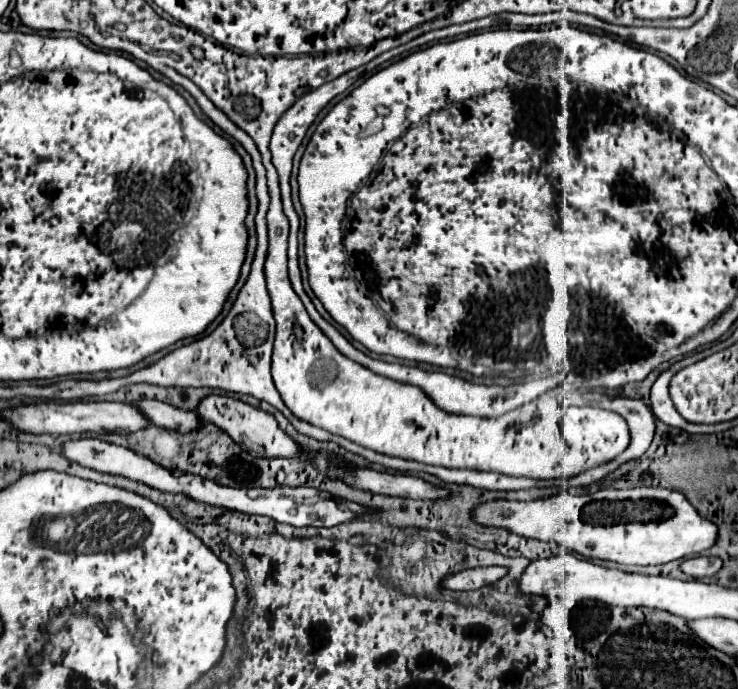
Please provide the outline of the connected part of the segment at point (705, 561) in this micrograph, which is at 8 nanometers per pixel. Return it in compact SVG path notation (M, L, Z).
M692 557L692 559L684 559L680 563L680 569L694 579L712 577L720 571L720 567L722 567L722 559L718 559L718 557Z

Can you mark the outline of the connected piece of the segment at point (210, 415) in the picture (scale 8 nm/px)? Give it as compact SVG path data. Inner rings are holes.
M208 395L198 403L196 415L206 423L218 425L240 447L244 447L244 451L250 451L252 455L258 455L258 457L296 457L298 455L298 445L278 427L276 419L270 413L256 409L248 403L242 403L238 399L232 399L226 395Z

